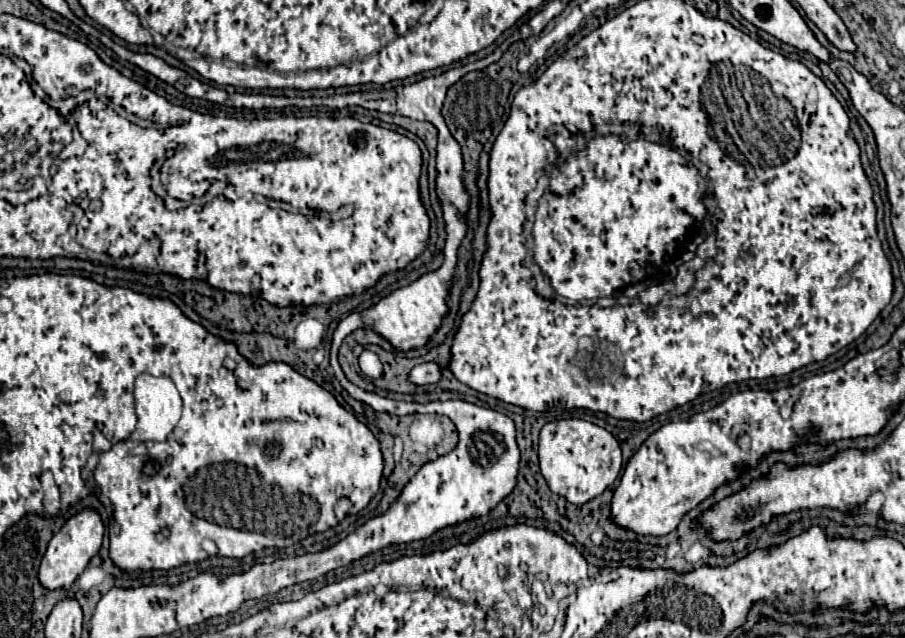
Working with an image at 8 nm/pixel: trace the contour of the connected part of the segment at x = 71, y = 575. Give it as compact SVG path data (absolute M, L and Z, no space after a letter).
M82 509L80 513L72 515L48 543L46 555L44 555L44 559L40 563L40 571L38 571L40 583L46 589L72 587L76 577L86 569L90 559L100 551L102 539L104 539L104 523L102 523L102 517L94 509Z

